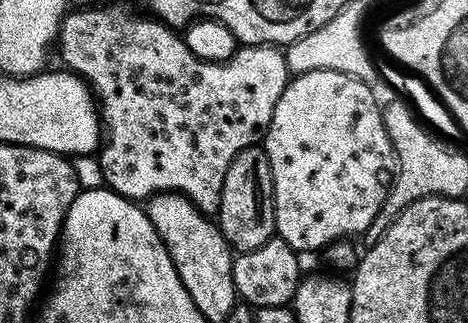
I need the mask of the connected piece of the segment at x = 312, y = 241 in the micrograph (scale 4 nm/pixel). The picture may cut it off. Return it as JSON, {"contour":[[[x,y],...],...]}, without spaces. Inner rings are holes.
{"contour":[[[319,69],[309,73],[295,74],[289,80],[286,91],[282,91],[282,99],[278,99],[278,107],[274,107],[274,119],[270,119],[270,127],[264,133],[262,147],[270,159],[270,171],[274,183],[275,236],[280,237],[291,249],[296,250],[297,254],[312,253],[315,249],[316,252],[322,251],[335,241],[359,238],[368,230],[374,215],[380,213],[380,209],[384,206],[384,200],[388,198],[388,190],[391,189],[396,175],[396,152],[383,127],[384,116],[373,105],[373,90],[373,86],[367,85],[365,81],[359,81],[357,77],[351,77],[342,71]]]}

